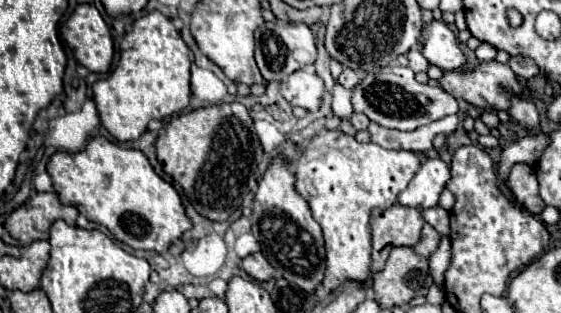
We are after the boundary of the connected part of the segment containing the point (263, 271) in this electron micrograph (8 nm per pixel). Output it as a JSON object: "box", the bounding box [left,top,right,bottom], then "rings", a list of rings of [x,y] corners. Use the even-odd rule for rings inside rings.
{"box":[241,253,273,281],"rings":[[[253,253],[241,261],[241,267],[245,273],[257,281],[267,281],[273,277],[273,267],[269,267],[269,261],[261,253]]]}

